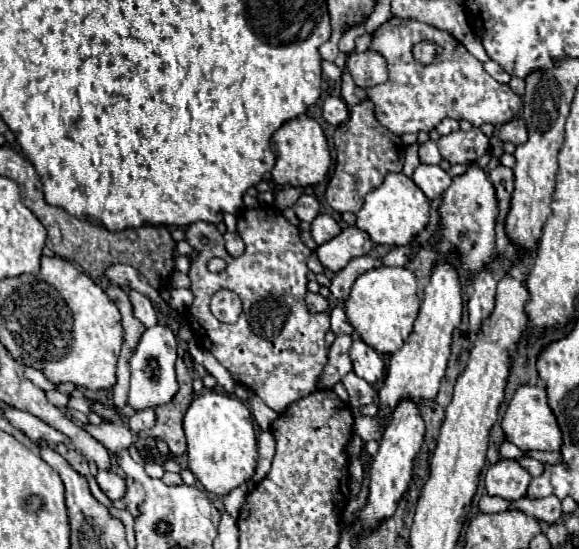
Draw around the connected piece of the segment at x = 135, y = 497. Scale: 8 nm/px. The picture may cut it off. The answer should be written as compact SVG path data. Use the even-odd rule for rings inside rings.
M126 478L126 494L124 494L122 500L126 502L126 510L136 518L138 516L138 508L140 508L140 504L144 500L144 488L142 488L142 484L138 484L132 478Z

